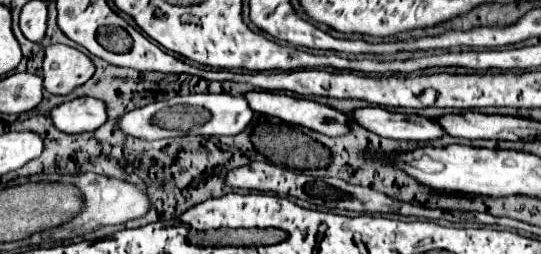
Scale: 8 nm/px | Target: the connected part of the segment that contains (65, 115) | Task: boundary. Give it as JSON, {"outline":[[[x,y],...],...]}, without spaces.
{"outline":[[[78,97],[74,101],[56,105],[50,111],[52,125],[68,135],[94,131],[106,123],[106,105],[94,97]]]}

